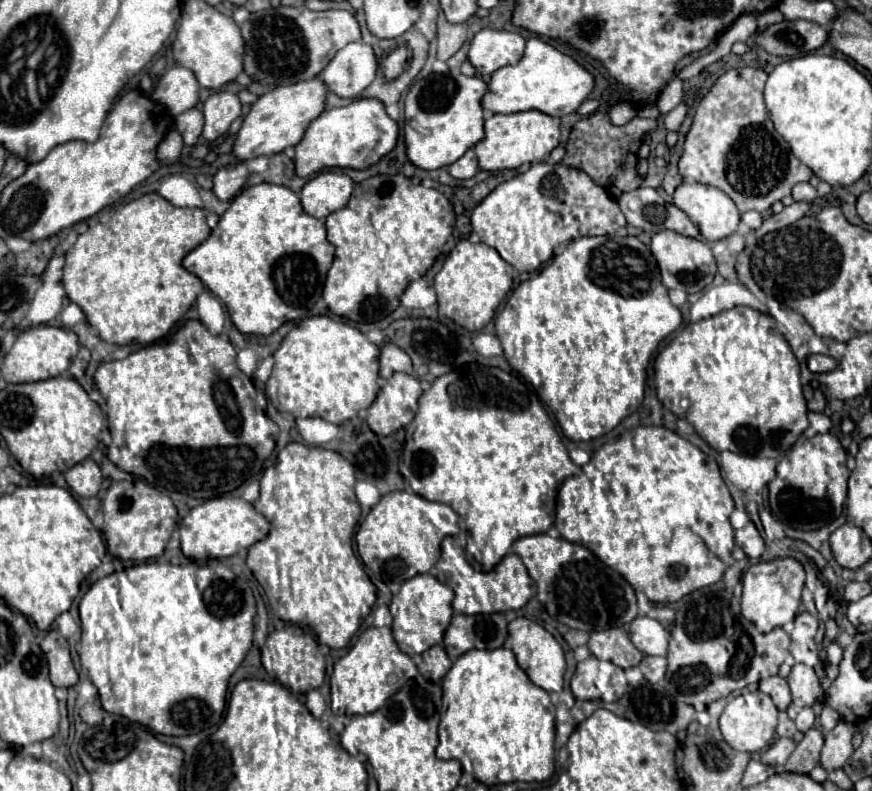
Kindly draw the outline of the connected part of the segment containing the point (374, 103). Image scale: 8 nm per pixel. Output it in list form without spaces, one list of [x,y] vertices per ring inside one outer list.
[[[354,99],[346,107],[326,109],[318,119],[314,119],[302,141],[294,147],[296,175],[310,177],[328,167],[352,167],[366,169],[374,165],[380,157],[390,153],[398,139],[398,125],[384,111],[378,99]]]

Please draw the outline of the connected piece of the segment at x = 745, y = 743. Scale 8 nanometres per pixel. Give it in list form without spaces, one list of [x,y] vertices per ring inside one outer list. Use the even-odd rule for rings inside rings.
[[[748,691],[748,693],[734,697],[726,705],[726,709],[720,717],[720,731],[726,739],[726,743],[730,747],[734,747],[736,751],[748,751],[748,753],[762,751],[766,747],[766,743],[774,737],[776,725],[778,725],[778,709],[772,703],[770,695],[764,695],[762,691]]]

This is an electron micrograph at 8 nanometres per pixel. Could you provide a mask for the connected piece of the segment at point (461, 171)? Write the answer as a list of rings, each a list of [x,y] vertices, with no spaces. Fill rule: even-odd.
[[[468,149],[456,163],[452,163],[448,167],[448,171],[456,179],[470,179],[470,177],[474,177],[476,171],[478,171],[478,159],[476,159],[474,149]]]

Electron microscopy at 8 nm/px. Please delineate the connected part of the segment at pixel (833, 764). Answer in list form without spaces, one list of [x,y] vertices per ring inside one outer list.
[[[840,721],[832,731],[826,733],[826,741],[822,747],[822,767],[826,771],[844,767],[848,757],[854,753],[852,747],[854,733],[856,733],[856,725],[848,721]]]

